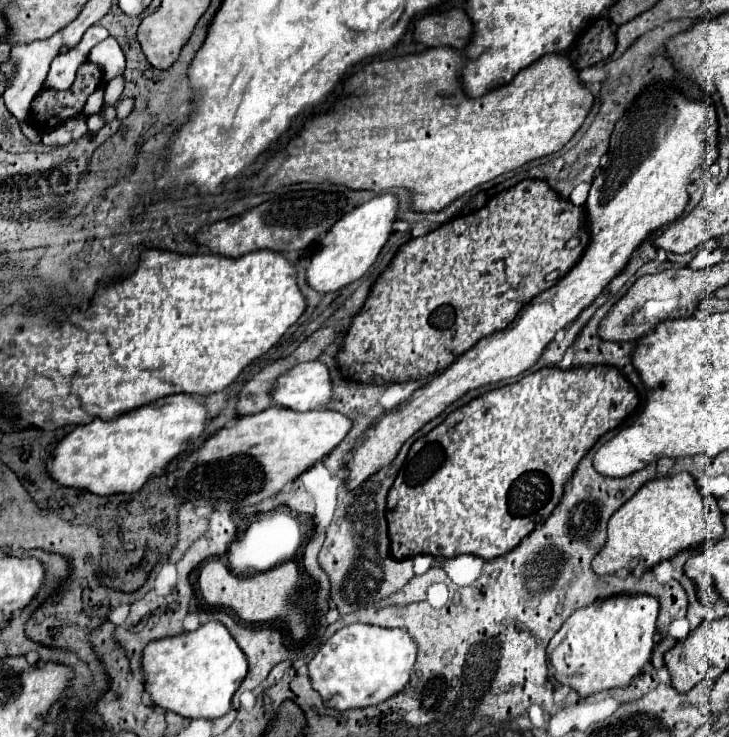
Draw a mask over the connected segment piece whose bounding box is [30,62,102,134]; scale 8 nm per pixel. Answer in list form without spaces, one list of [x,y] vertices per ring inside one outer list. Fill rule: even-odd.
[[[82,62],[76,80],[68,90],[58,92],[52,88],[42,88],[30,108],[32,128],[36,128],[38,134],[46,134],[68,118],[80,114],[88,96],[96,90],[100,82],[102,72],[98,78],[98,66],[94,66],[92,62]]]

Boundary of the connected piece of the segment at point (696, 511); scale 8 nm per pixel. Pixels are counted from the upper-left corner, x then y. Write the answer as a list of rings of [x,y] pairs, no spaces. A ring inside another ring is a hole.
[[[680,472],[668,478],[650,480],[612,514],[608,538],[592,560],[592,570],[596,574],[616,574],[620,568],[636,570],[636,566],[640,566],[640,570],[650,570],[658,562],[676,556],[680,550],[705,542],[704,518],[706,508],[702,492],[690,474]]]

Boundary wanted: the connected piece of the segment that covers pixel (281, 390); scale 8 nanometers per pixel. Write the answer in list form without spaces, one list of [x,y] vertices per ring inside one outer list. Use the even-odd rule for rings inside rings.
[[[318,360],[296,364],[276,378],[270,394],[274,404],[282,408],[298,412],[324,408],[332,398],[328,368]]]

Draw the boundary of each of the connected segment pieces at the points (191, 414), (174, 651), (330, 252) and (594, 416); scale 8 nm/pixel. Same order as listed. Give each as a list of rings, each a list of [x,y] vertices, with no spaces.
[[[190,394],[166,396],[114,420],[94,418],[90,424],[76,426],[58,442],[46,460],[46,468],[50,478],[60,486],[88,490],[96,496],[132,494],[140,490],[152,474],[164,470],[172,458],[184,452],[186,444],[204,432],[208,420],[200,398]]]
[[[206,622],[194,632],[150,642],[142,650],[142,672],[144,690],[156,706],[184,718],[214,720],[230,710],[230,700],[248,672],[248,662],[224,624]]]
[[[382,194],[366,204],[356,206],[352,212],[344,214],[332,226],[332,230],[328,230],[326,236],[320,240],[316,256],[310,256],[308,268],[306,268],[308,286],[320,294],[326,294],[326,292],[336,292],[352,284],[354,280],[358,280],[374,264],[382,246],[392,234],[392,222],[396,220],[396,208],[398,208],[396,196]]]
[[[548,366],[454,410],[440,426],[412,444],[388,492],[386,520],[392,556],[412,558],[428,554],[434,558],[454,558],[472,554],[492,560],[514,550],[558,506],[564,484],[580,458],[602,434],[620,426],[638,408],[638,402],[634,386],[614,366],[568,370]]]

